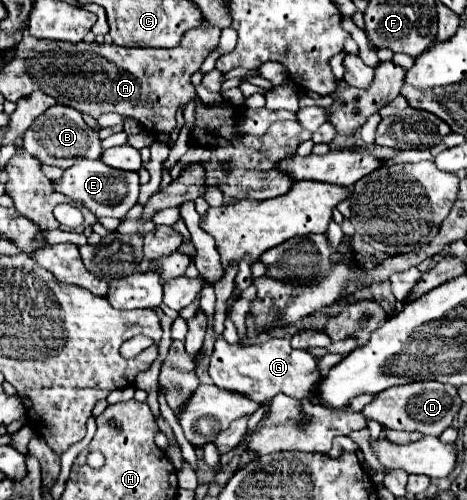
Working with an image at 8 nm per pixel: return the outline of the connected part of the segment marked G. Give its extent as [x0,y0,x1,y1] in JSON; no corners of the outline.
[209,337,321,403]

